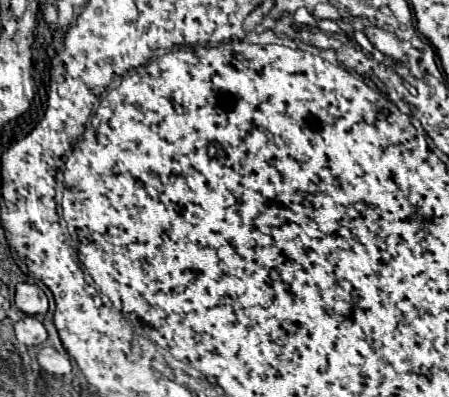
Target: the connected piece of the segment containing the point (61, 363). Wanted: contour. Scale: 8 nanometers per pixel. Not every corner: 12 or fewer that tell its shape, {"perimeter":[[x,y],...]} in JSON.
{"perimeter":[[44,346],[38,364],[56,376],[70,374],[68,356]]}

